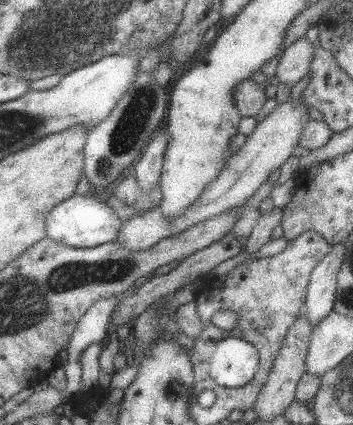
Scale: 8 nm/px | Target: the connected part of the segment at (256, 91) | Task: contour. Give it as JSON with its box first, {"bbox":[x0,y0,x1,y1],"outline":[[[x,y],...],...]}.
{"bbox":[233,78,268,118],"outline":[[[252,78],[237,83],[233,98],[235,98],[235,106],[242,117],[253,116],[256,118],[268,102],[265,86]]]}

